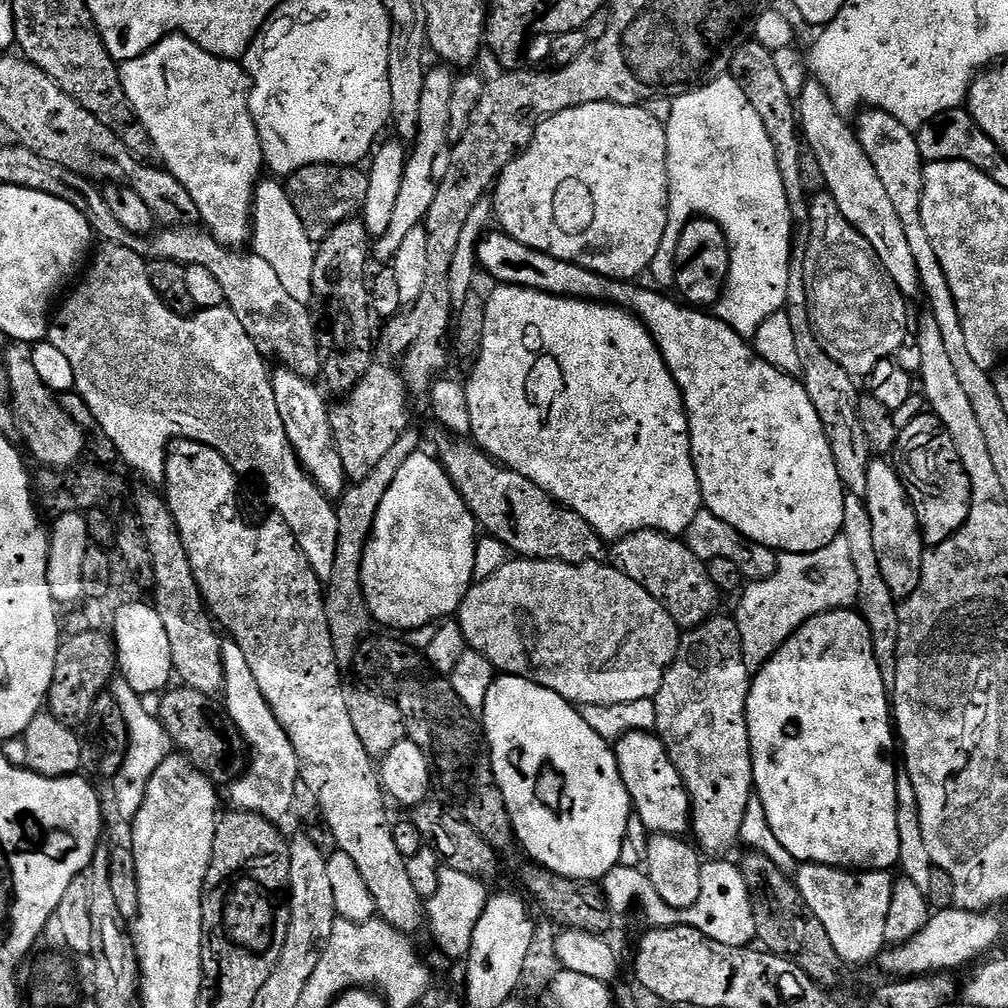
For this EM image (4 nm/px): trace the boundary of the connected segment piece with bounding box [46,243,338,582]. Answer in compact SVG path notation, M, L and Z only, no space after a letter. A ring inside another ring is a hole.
M101 243L99 247L95 249L95 252L97 251L96 261L93 262L92 269L85 274L84 281L73 290L72 297L61 308L59 305L55 309L48 325L46 340L49 344L57 347L58 350L62 350L63 354L66 354L66 358L70 360L76 379L74 390L84 399L86 406L90 406L96 424L102 426L102 430L109 436L110 442L114 442L120 460L123 463L128 463L138 475L145 476L149 480L145 480L149 485L160 486L164 483L164 467L168 457L168 445L172 441L193 440L218 450L218 454L222 454L222 458L226 458L226 462L230 462L230 466L235 470L237 477L257 476L264 483L264 492L268 495L269 506L272 507L269 509L275 515L283 518L286 526L290 526L298 546L302 550L302 554L306 554L314 574L321 582L327 582L330 574L334 574L334 554L338 550L336 509L333 501L325 496L318 485L308 477L308 473L300 465L300 459L296 457L295 450L290 446L290 438L286 438L286 426L282 426L282 414L278 414L278 402L274 402L272 372L270 368L264 365L267 364L266 358L260 353L258 346L254 346L250 334L246 334L246 326L242 326L242 322L238 322L238 318L234 318L234 314L226 306L196 310L191 314L181 314L175 312L173 308L167 308L162 302L162 298L158 298L154 286L150 286L148 266L143 256L134 254L134 250L126 250L126 246L118 246L117 244Z

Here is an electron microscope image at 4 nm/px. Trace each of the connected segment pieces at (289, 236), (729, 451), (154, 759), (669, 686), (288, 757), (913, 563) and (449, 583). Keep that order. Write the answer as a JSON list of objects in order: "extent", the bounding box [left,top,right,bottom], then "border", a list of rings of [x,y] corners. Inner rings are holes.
[{"extent":[250,178,317,305],"border":[[[264,178],[256,185],[252,199],[250,248],[255,255],[270,262],[271,268],[278,274],[278,282],[282,282],[282,287],[286,294],[290,294],[290,298],[307,305],[313,303],[312,275],[317,245],[306,234],[302,218],[298,218],[298,210],[294,210],[290,202],[288,189],[279,179]]]},{"extent":[476,230,846,554],"border":[[[492,230],[484,236],[477,246],[476,259],[479,267],[483,271],[485,268],[501,285],[567,296],[569,300],[607,302],[631,312],[644,323],[684,399],[692,461],[700,483],[700,498],[707,511],[722,518],[722,522],[730,522],[746,538],[773,548],[777,554],[822,550],[843,533],[846,489],[838,478],[838,466],[834,466],[834,454],[830,454],[830,442],[826,442],[826,430],[822,418],[818,418],[818,410],[814,410],[814,402],[810,402],[810,394],[806,394],[797,377],[786,375],[756,355],[755,347],[723,324],[719,315],[707,316],[707,311],[639,288],[639,283],[611,280],[562,258],[522,246],[522,242],[510,238],[503,230]]]},{"extent":[110,678,174,822],"border":[[[123,678],[113,679],[110,685],[110,694],[122,708],[122,718],[126,718],[128,731],[128,753],[126,762],[122,762],[122,770],[111,781],[112,796],[116,799],[116,812],[130,822],[142,810],[142,802],[146,798],[146,786],[150,786],[150,778],[154,778],[154,770],[162,766],[164,759],[173,755],[174,747],[167,730],[160,724],[159,715],[147,708],[145,697],[138,695]]]},{"extent":[654,615,754,858],"border":[[[713,615],[705,624],[681,635],[679,658],[668,667],[662,686],[654,697],[655,735],[666,746],[670,762],[674,762],[674,770],[678,770],[692,801],[691,835],[696,835],[699,851],[709,852],[707,855],[712,858],[723,857],[740,844],[742,818],[746,818],[746,806],[754,794],[752,747],[746,718],[750,670],[744,661],[744,638],[738,634],[738,626],[731,615],[720,615]]]},{"extent":[220,638,301,822],"border":[[[231,638],[221,639],[220,649],[224,671],[222,704],[250,753],[243,775],[233,781],[226,793],[232,799],[233,809],[281,822],[287,818],[296,800],[296,784],[298,788],[301,783],[298,754],[294,754],[294,746],[274,716],[274,710],[270,710],[266,698],[262,698],[262,690],[258,690],[258,682],[254,682],[254,673],[246,662],[246,654],[242,654]]]},{"extent":[862,459,926,602],"border":[[[873,459],[866,474],[866,494],[862,497],[866,510],[870,510],[870,526],[874,530],[874,554],[878,554],[878,566],[882,566],[882,578],[886,578],[886,586],[890,586],[890,594],[898,602],[903,602],[918,590],[918,582],[922,582],[922,562],[926,545],[920,533],[920,523],[914,514],[914,506],[908,501],[908,492],[900,480],[900,473],[887,459]]]},{"extent":[362,450,478,628],"border":[[[419,450],[410,455],[406,462],[399,467],[398,474],[390,484],[386,496],[382,498],[382,506],[378,506],[378,518],[374,518],[372,527],[372,537],[368,539],[368,545],[364,551],[364,561],[362,562],[362,586],[366,594],[368,609],[372,611],[373,621],[378,625],[389,624],[392,628],[424,628],[427,624],[435,625],[445,618],[452,618],[459,613],[460,604],[466,598],[469,588],[474,583],[476,575],[476,563],[474,554],[476,553],[476,542],[478,539],[478,525],[476,518],[466,506],[466,502],[458,494],[454,482],[448,477],[448,472],[439,462],[439,459],[431,451]]]}]

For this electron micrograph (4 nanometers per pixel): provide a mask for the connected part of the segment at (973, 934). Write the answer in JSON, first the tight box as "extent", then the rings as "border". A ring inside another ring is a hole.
{"extent":[878,906,1004,978],"border":[[[955,906],[951,908],[941,908],[939,910],[933,911],[931,915],[929,915],[928,921],[926,922],[926,926],[924,929],[919,932],[918,934],[914,934],[914,938],[910,938],[905,942],[905,944],[897,944],[895,946],[889,947],[887,951],[883,953],[879,957],[878,964],[881,964],[882,967],[885,968],[886,971],[889,972],[889,977],[892,978],[913,978],[913,977],[919,977],[923,974],[944,974],[947,973],[949,970],[956,970],[952,968],[960,968],[963,966],[963,964],[968,964],[971,962],[971,960],[976,960],[979,961],[981,957],[979,958],[980,955],[983,954],[983,952],[988,952],[991,950],[992,947],[995,946],[996,943],[999,942],[1000,940],[1000,935],[1003,934],[1004,928],[1002,925],[1000,925],[1000,920],[993,914],[991,911],[986,911],[986,912],[968,912],[965,910],[965,908],[957,908]]]}

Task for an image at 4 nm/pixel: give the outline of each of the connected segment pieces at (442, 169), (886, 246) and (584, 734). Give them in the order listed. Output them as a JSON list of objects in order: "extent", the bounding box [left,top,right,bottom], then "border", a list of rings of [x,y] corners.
[{"extent":[374,66,456,262],"border":[[[448,66],[429,67],[426,71],[426,82],[422,82],[422,103],[418,109],[418,134],[411,141],[408,161],[402,174],[402,190],[398,190],[398,202],[394,206],[394,214],[390,218],[390,226],[386,226],[386,234],[375,237],[374,256],[380,262],[390,262],[394,254],[398,254],[398,246],[410,230],[414,230],[427,216],[430,205],[434,203],[436,186],[446,178],[446,170],[450,170],[452,161],[452,145],[454,141],[448,133],[450,122],[450,102],[454,95],[456,76]]]},{"extent":[798,78,920,298],"border":[[[812,78],[801,86],[798,93],[798,127],[802,133],[803,143],[818,158],[818,166],[822,166],[822,178],[827,195],[838,202],[838,210],[842,210],[842,218],[874,246],[874,254],[882,262],[886,274],[894,278],[894,286],[905,298],[919,297],[920,275],[914,262],[914,253],[906,238],[906,229],[902,227],[902,218],[898,218],[898,210],[894,210],[894,202],[886,194],[886,186],[882,186],[882,178],[878,178],[878,170],[874,170],[874,162],[862,150],[860,139],[856,137],[856,128],[848,125],[845,113],[834,106],[830,94],[821,86],[820,81]]]},{"extent":[482,674,634,881],"border":[[[507,674],[497,675],[486,694],[482,713],[482,731],[484,739],[488,741],[488,751],[492,754],[494,778],[498,782],[498,790],[502,790],[502,798],[506,802],[506,810],[510,814],[510,822],[516,835],[516,844],[519,847],[524,847],[524,852],[528,855],[527,859],[539,864],[541,868],[548,868],[555,876],[565,876],[567,880],[603,881],[608,872],[617,868],[621,863],[620,855],[624,849],[624,839],[630,835],[628,819],[633,819],[634,816],[632,799],[622,782],[622,774],[618,770],[613,745],[609,741],[603,740],[598,734],[594,734],[594,730],[590,730],[590,725],[587,724],[586,718],[582,718],[577,705],[554,694],[554,690],[550,690],[546,686],[535,684],[525,676],[509,676]]]}]

